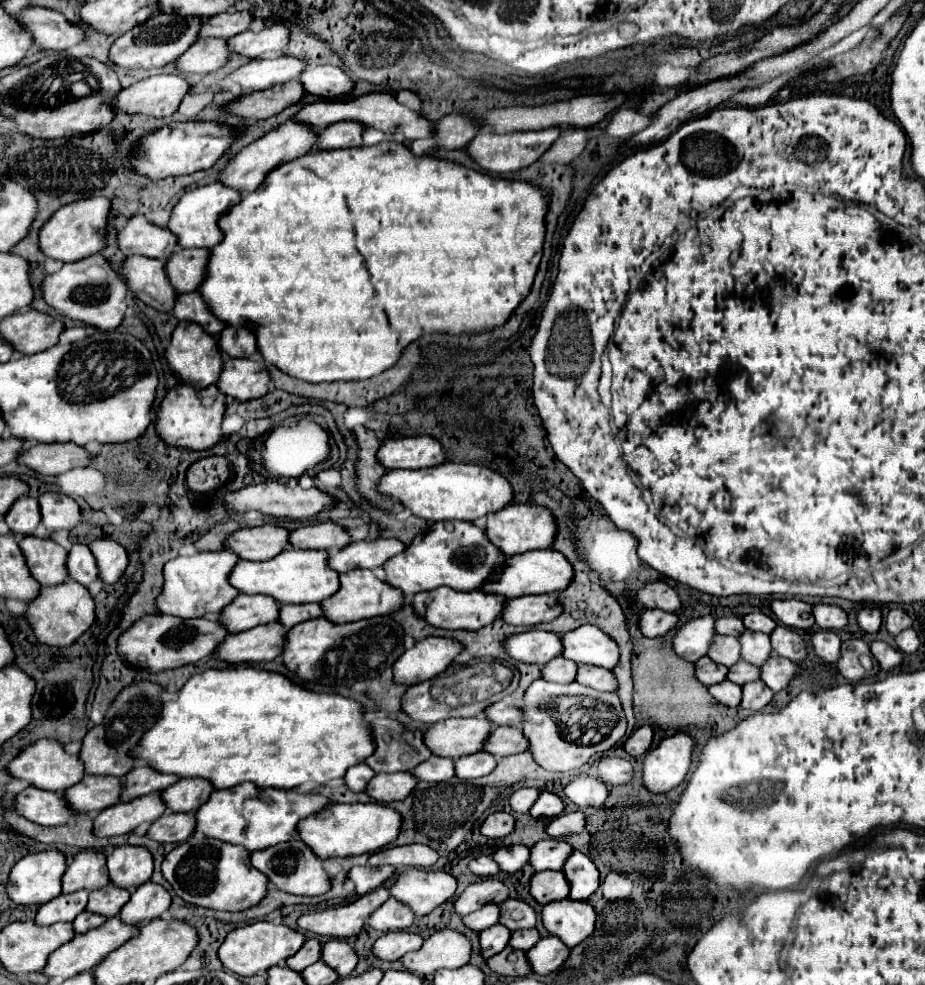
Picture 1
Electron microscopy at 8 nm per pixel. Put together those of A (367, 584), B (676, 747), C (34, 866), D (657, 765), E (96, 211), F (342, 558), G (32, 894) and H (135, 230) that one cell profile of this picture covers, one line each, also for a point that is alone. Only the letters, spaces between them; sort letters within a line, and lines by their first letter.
A
B D
C G
E
F
H

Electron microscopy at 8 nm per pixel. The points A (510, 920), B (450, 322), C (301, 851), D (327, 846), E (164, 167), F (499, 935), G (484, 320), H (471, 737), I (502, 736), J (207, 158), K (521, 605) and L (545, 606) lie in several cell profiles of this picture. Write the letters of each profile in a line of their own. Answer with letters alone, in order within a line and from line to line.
A
B G
C
D
E J
F
H
I
K L

